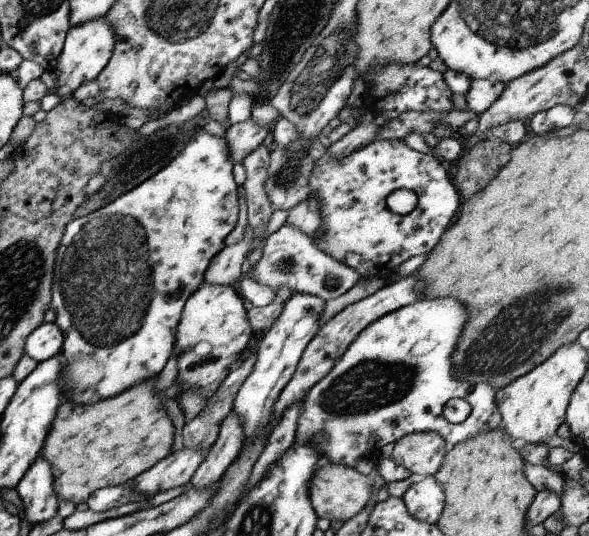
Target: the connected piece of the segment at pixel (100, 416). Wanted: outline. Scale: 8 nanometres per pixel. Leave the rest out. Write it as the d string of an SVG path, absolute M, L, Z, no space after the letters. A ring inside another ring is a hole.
M141 382L97 404L83 406L63 400L51 422L40 457L51 464L53 490L57 494L57 500L70 501L78 505L87 502L96 490L132 482L135 477L172 453L173 440L175 440L175 425L161 404L161 396L151 388L149 382Z

